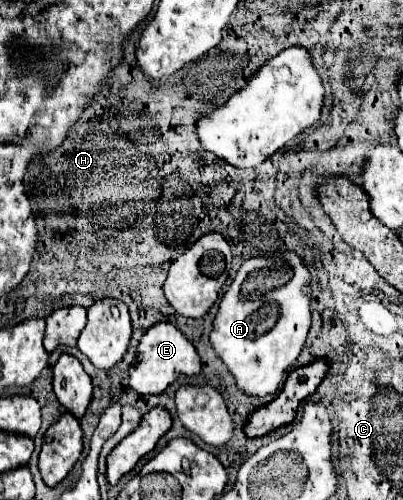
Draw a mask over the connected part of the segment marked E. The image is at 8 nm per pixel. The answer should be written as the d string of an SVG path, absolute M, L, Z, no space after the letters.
M156 324L152 326L140 340L140 362L130 368L130 386L138 394L162 394L170 384L174 384L180 376L196 376L202 370L200 356L194 344L174 326L174 324Z

